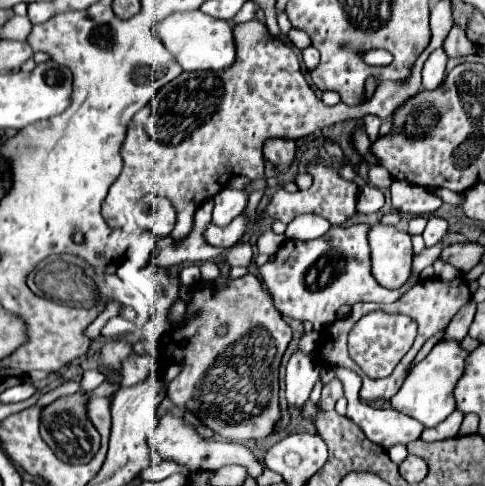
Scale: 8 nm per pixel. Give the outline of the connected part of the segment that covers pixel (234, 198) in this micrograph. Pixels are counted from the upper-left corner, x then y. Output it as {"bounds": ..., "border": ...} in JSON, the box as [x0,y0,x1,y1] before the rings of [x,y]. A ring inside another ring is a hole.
{"bounds":[213,190,247,226],"border":[[[221,190],[215,198],[215,210],[213,210],[213,224],[215,226],[227,226],[233,218],[243,214],[247,208],[247,192],[243,190]]]}

